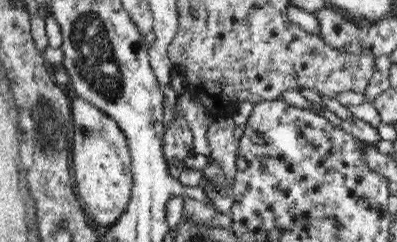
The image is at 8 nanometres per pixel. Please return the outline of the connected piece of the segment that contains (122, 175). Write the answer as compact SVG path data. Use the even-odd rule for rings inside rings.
M76 97L71 104L74 115L72 162L77 197L93 224L113 224L126 212L133 174L126 135L116 120L97 106Z

